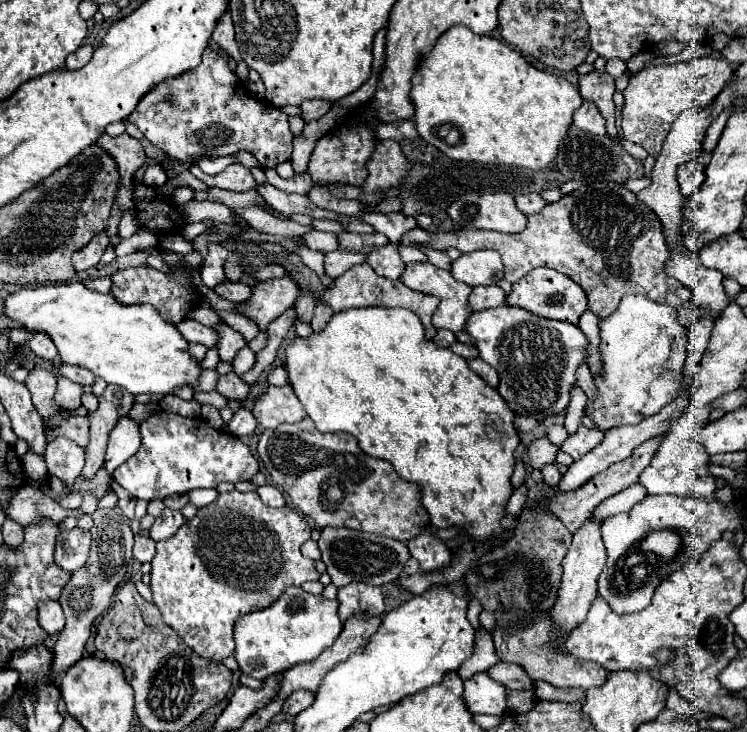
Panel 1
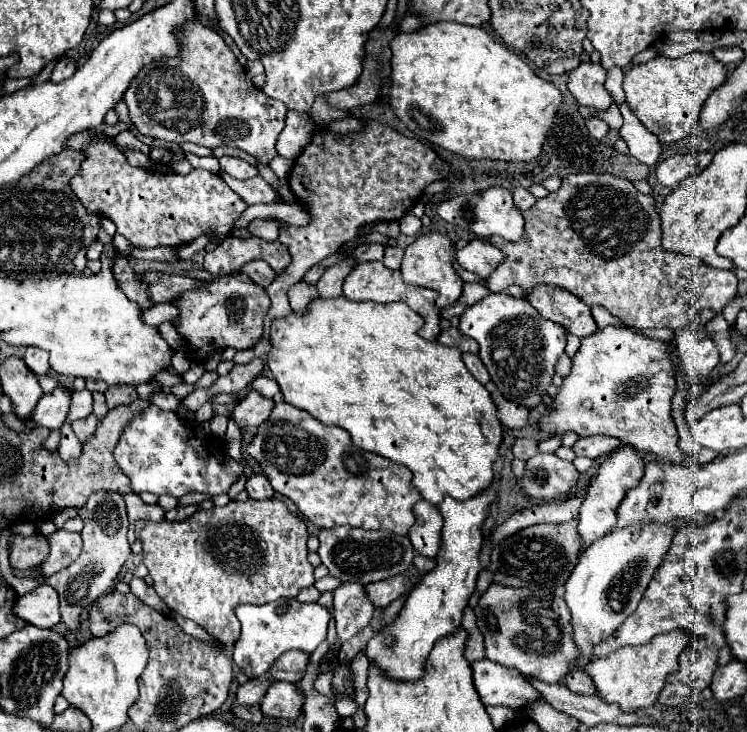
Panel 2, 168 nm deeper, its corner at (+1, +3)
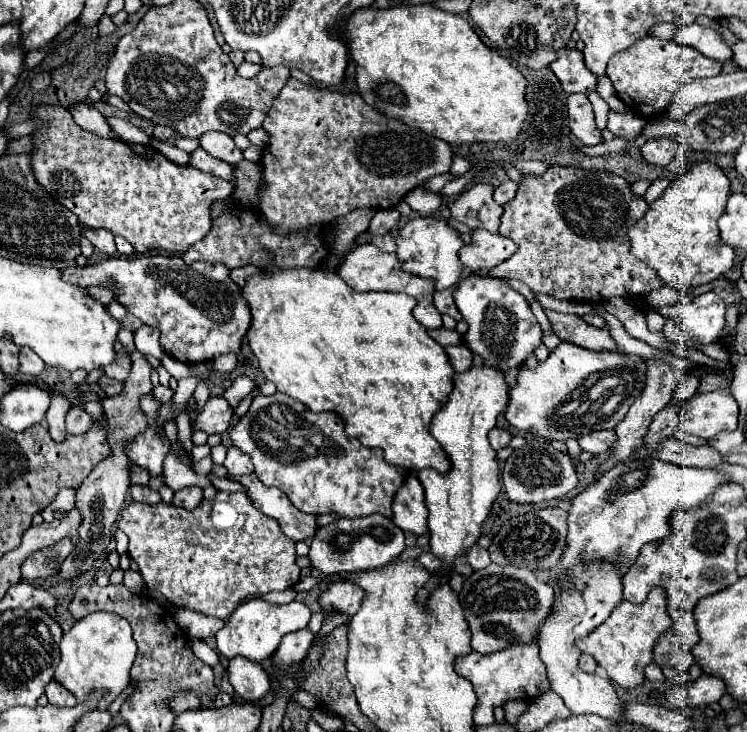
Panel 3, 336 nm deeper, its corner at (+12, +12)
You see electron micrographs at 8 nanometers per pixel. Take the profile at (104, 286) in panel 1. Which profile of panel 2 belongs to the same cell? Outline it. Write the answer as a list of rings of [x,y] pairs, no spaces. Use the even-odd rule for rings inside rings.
[[[93,137],[85,149],[81,149],[85,159],[79,169],[79,173],[71,179],[71,189],[87,209],[87,213],[95,213],[97,217],[111,219],[117,225],[117,233],[127,237],[135,247],[147,249],[147,247],[179,247],[193,243],[197,237],[211,233],[209,243],[219,243],[227,233],[233,229],[233,223],[241,217],[241,213],[247,209],[239,195],[227,187],[227,183],[203,169],[193,169],[187,175],[177,173],[155,173],[145,171],[139,167],[131,167],[121,151],[117,151],[107,141],[101,141]]]

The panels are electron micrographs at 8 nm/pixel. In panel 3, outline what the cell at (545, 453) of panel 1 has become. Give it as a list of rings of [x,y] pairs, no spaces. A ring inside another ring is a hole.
[[[494,428],[494,430],[490,430],[490,436],[488,438],[490,438],[490,446],[494,450],[500,450],[500,448],[504,448],[504,446],[510,444],[512,434],[508,430],[504,430],[504,428]]]

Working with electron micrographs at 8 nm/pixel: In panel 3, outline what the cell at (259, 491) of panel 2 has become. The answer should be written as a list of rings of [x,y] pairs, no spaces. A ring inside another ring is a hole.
[[[228,448],[228,456],[224,460],[224,466],[228,470],[230,476],[246,476],[246,474],[254,474],[254,466],[252,466],[252,460],[240,452],[238,448]]]

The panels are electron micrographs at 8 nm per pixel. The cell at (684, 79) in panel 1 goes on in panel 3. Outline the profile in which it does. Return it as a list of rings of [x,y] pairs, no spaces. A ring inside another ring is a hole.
[[[644,36],[626,52],[618,52],[606,68],[608,78],[612,80],[618,98],[632,110],[636,116],[644,120],[652,120],[662,116],[672,104],[674,94],[696,78],[710,78],[722,72],[722,64],[718,60],[706,58],[690,46],[676,44],[676,40],[660,40],[654,36]]]

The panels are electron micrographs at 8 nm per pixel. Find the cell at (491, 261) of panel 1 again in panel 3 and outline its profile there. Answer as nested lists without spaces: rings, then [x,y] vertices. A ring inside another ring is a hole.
[[[474,230],[472,242],[460,250],[460,262],[468,270],[488,272],[490,268],[506,260],[512,252],[516,252],[516,244],[512,240],[488,230]]]

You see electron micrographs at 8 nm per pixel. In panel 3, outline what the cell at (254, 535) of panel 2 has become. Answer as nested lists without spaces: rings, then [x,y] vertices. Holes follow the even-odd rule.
[[[218,492],[212,500],[202,500],[194,510],[184,510],[166,502],[156,506],[132,502],[122,508],[118,528],[130,538],[128,554],[138,564],[150,590],[162,592],[174,606],[190,608],[220,620],[228,620],[246,596],[286,590],[300,582],[300,568],[294,550],[296,542],[282,532],[274,518],[260,512],[244,492]]]

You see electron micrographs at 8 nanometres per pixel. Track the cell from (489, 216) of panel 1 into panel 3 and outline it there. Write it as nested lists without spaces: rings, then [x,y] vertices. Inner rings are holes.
[[[488,182],[474,184],[470,190],[462,192],[448,204],[454,220],[466,224],[470,230],[484,228],[490,232],[498,232],[502,206],[492,198],[494,186]]]

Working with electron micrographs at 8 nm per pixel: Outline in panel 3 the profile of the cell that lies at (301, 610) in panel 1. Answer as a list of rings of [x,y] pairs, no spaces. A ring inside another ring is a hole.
[[[252,598],[248,602],[242,602],[232,612],[232,616],[226,620],[224,628],[216,634],[218,652],[224,654],[228,660],[236,658],[236,656],[244,656],[252,662],[262,662],[276,652],[284,634],[304,630],[310,622],[310,616],[312,616],[310,608],[298,600],[284,604],[284,606],[278,606],[278,604],[264,602],[260,598]]]

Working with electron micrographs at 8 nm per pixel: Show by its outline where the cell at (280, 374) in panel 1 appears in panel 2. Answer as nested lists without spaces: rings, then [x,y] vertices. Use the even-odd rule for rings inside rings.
[[[257,377],[253,383],[251,383],[251,389],[255,389],[257,393],[261,393],[263,397],[271,399],[277,391],[279,391],[279,385],[275,379],[269,379],[269,377]]]

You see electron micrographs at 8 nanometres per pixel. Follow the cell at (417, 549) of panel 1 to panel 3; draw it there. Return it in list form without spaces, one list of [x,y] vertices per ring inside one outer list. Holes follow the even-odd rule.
[[[408,476],[408,480],[396,492],[392,512],[392,522],[400,530],[412,532],[416,536],[428,534],[428,510],[424,500],[424,488],[416,476]]]

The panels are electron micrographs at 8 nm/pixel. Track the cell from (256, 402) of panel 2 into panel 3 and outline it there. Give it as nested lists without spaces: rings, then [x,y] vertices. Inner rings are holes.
[[[214,396],[206,402],[204,410],[200,412],[194,430],[206,430],[208,434],[226,432],[230,428],[230,420],[234,416],[234,408],[224,396]]]

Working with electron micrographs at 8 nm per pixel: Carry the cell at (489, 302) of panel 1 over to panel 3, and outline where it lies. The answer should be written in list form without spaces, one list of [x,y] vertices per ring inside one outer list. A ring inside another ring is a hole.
[[[456,286],[446,288],[446,290],[442,290],[442,292],[434,292],[434,306],[436,306],[436,310],[438,310],[440,314],[448,314],[448,316],[452,316],[454,320],[462,320],[460,312],[458,312],[458,308],[456,308],[456,304],[454,304],[454,298],[452,298],[454,290],[456,290]]]

